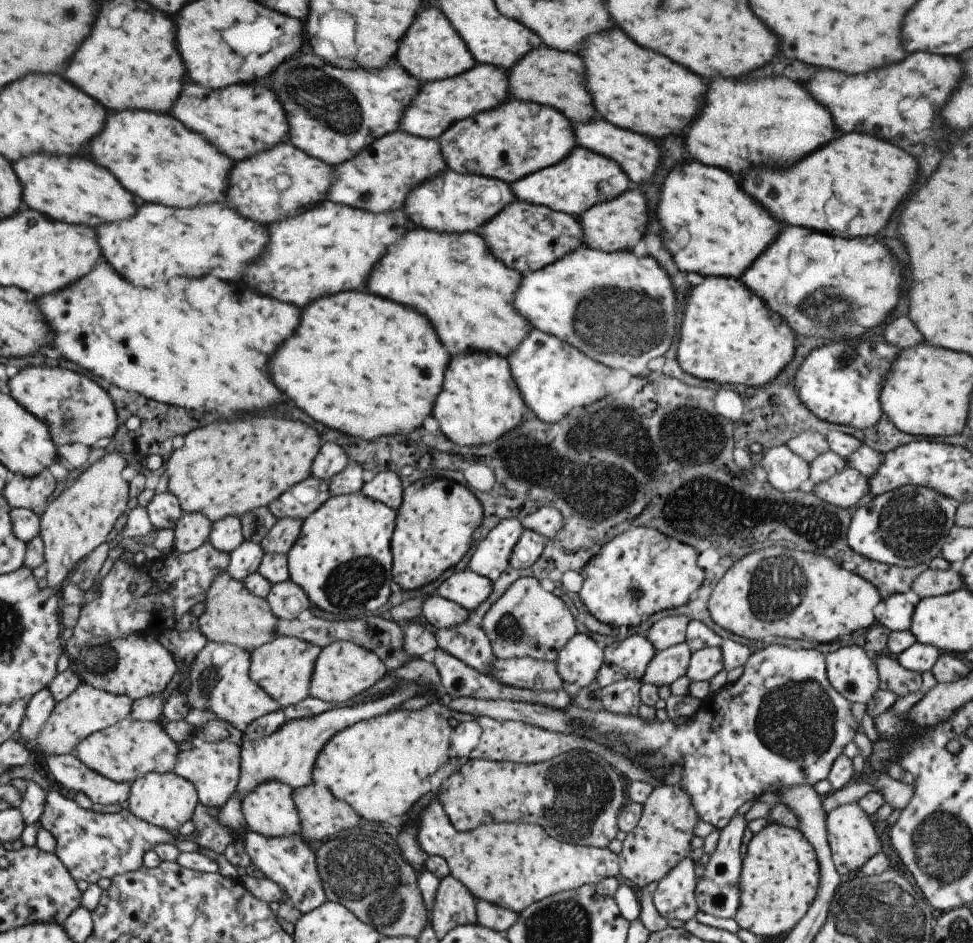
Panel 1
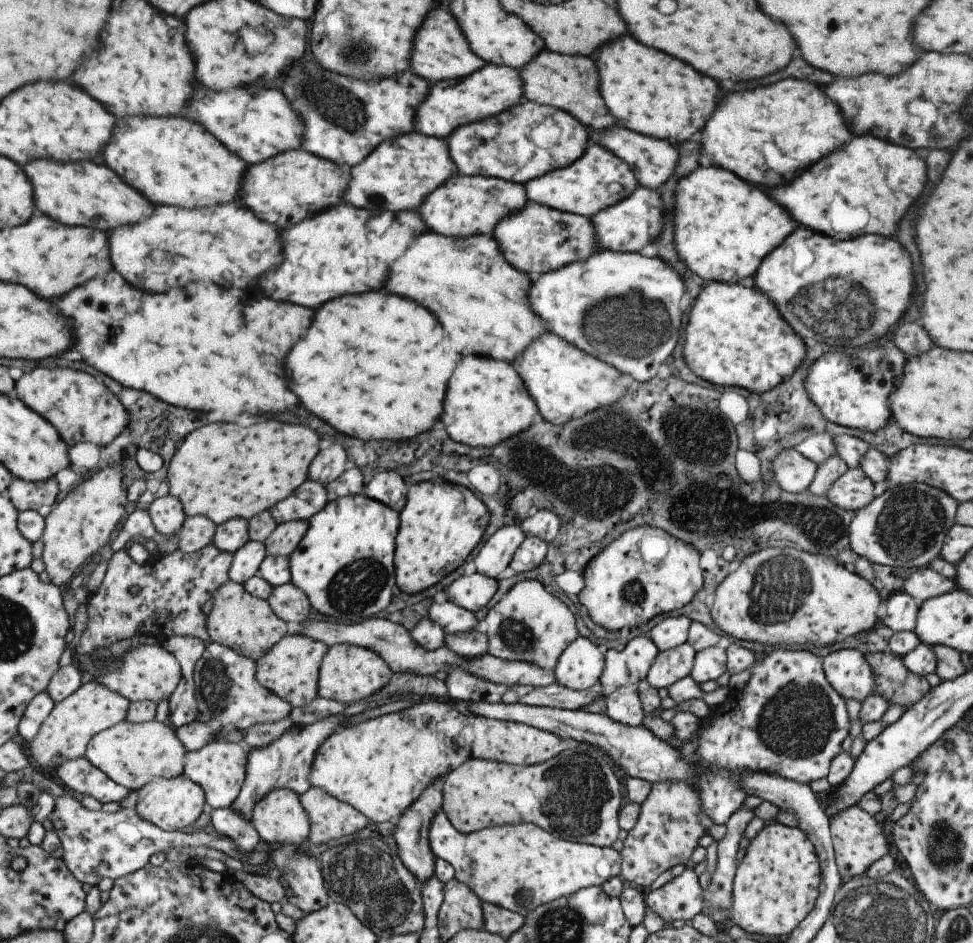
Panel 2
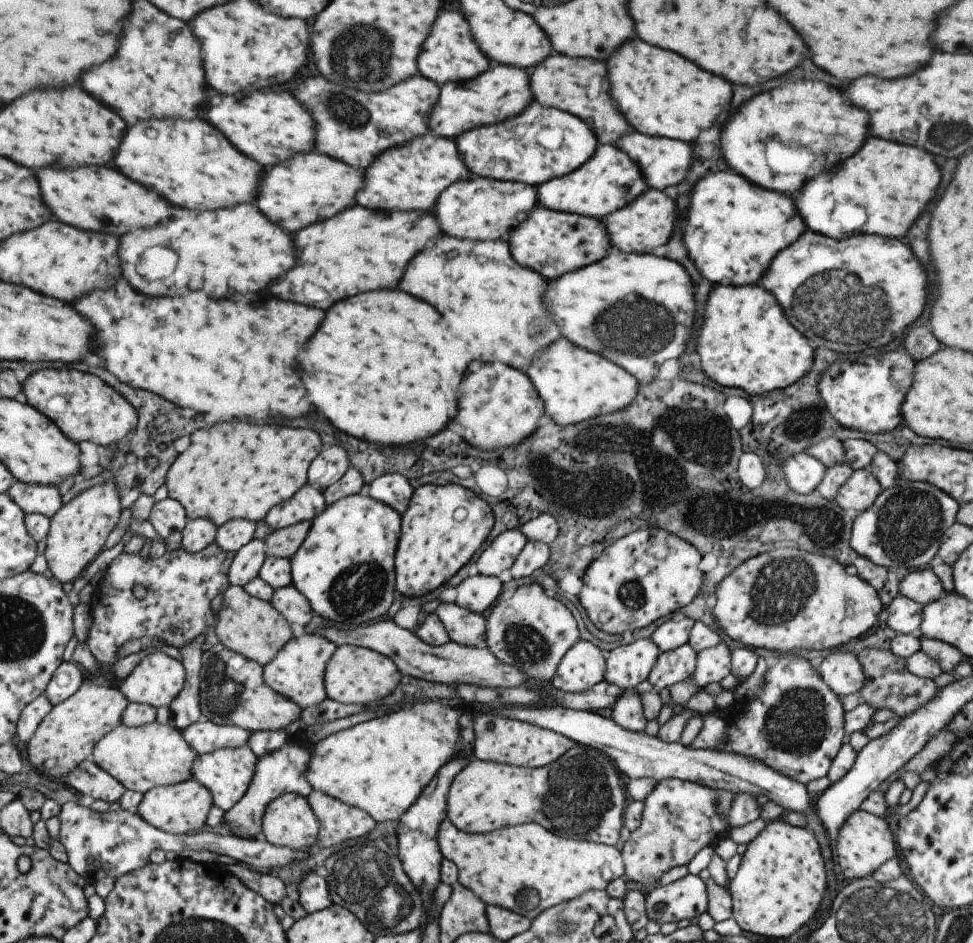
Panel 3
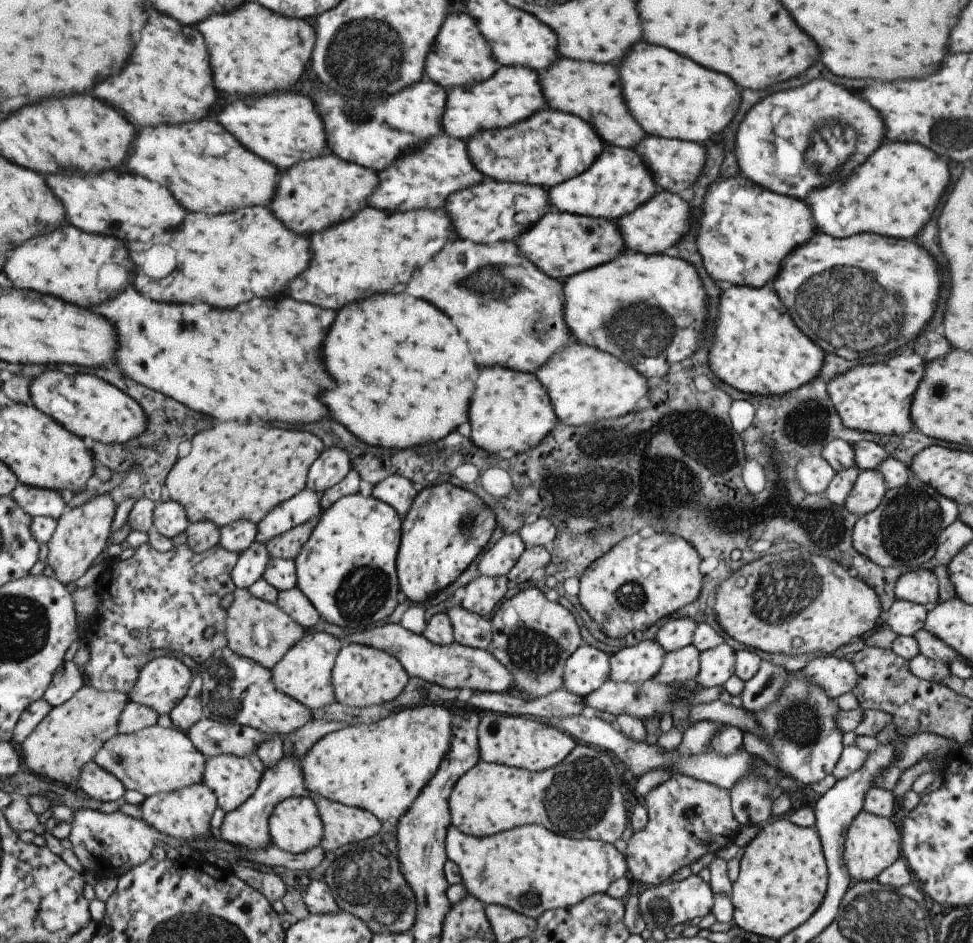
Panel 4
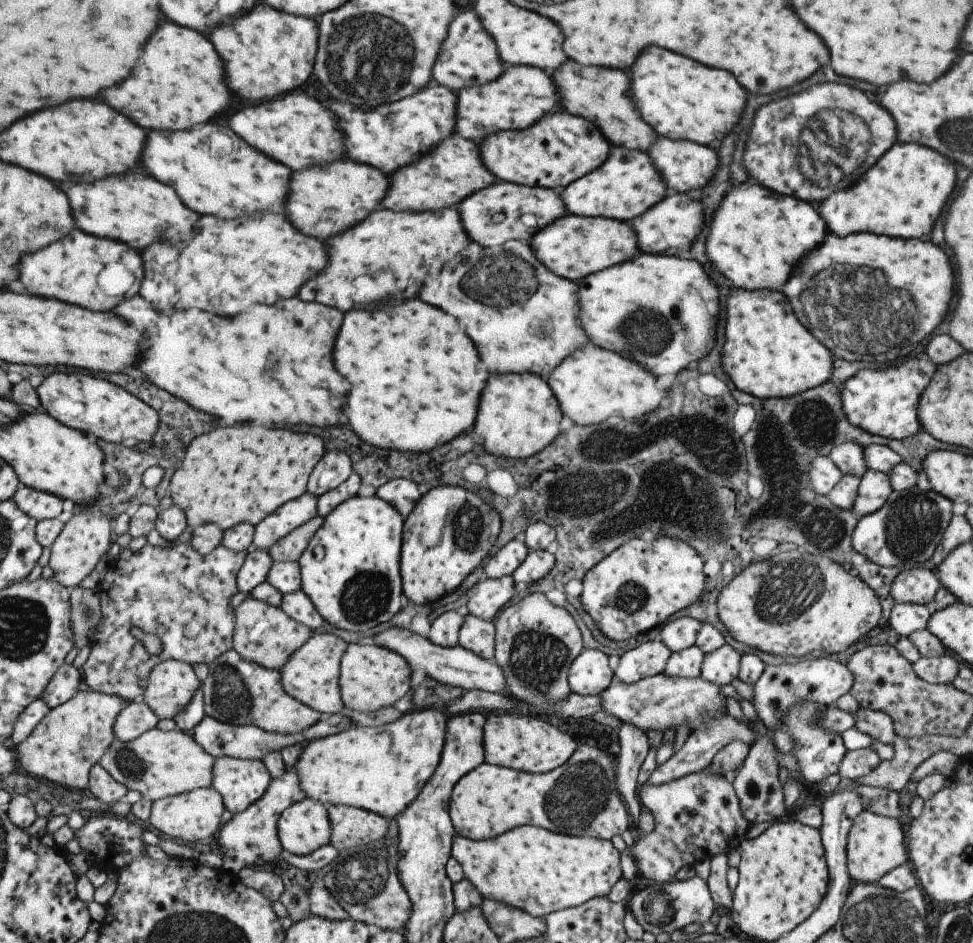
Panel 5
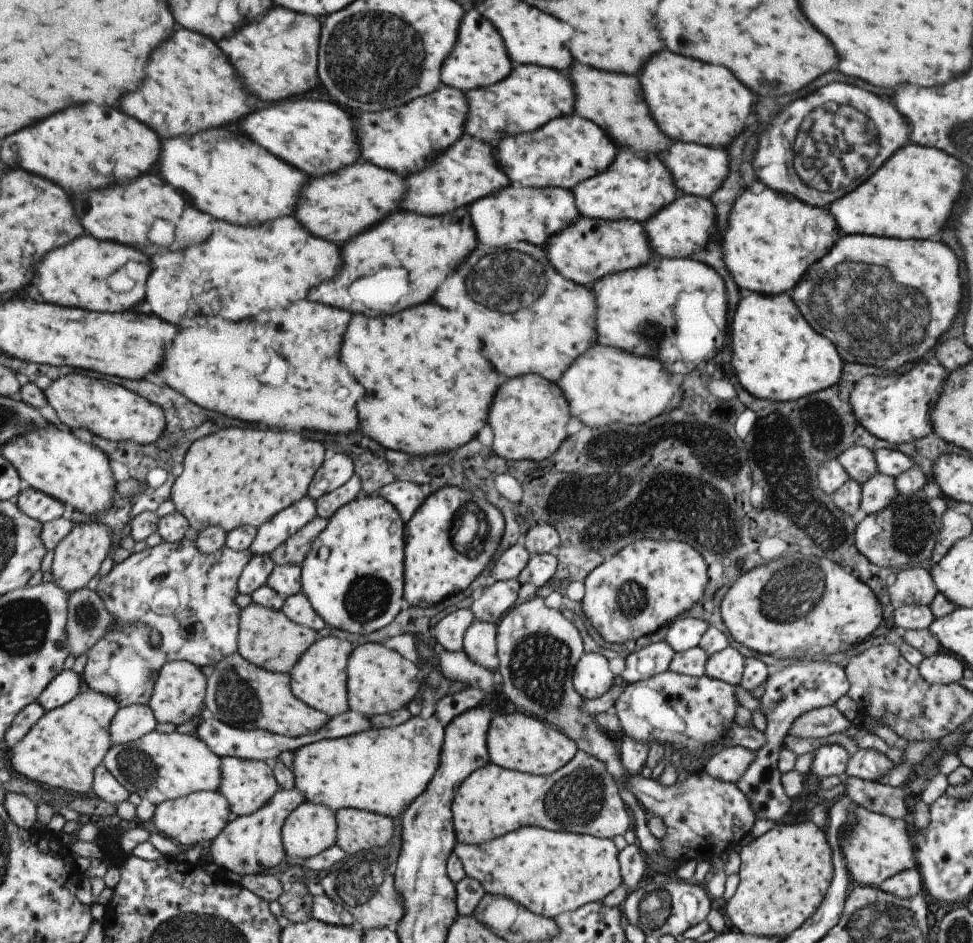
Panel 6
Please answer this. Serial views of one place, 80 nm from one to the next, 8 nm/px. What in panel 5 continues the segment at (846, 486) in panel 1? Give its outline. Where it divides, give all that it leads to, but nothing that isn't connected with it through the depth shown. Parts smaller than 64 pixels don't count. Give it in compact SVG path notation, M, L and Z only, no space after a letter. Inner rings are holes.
M867 469L860 478L852 511L865 516L883 506L893 492L887 474Z

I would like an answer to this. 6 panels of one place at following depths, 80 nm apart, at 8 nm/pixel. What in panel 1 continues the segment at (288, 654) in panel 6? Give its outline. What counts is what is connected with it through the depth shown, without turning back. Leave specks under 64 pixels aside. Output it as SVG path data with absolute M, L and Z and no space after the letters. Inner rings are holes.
M226 571L219 572L205 592L204 611L195 619L197 631L215 643L228 643L243 651L251 652L257 646L271 642L274 638L276 617L267 602L250 594L241 581L234 580Z

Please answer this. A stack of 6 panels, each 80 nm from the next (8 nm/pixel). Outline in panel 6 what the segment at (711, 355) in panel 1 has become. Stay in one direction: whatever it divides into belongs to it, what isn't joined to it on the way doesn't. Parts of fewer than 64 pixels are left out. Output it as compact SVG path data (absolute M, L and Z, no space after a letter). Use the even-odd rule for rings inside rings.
M741 291L741 294L743 298L737 304L733 320L731 320L731 338L733 338L731 366L743 390L751 392L757 399L788 402L837 385L844 362L840 360L827 338L815 334L811 326L805 324L805 320L795 310L787 294L765 296L765 294L752 291Z

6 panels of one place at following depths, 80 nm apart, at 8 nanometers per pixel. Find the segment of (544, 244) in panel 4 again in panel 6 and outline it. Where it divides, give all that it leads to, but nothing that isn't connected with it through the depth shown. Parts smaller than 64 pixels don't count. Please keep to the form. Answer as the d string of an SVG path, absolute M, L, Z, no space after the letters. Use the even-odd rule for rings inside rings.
M578 217L570 226L565 226L546 240L546 244L541 247L551 263L555 267L555 272L562 278L573 282L574 284L589 287L597 278L602 278L605 274L613 274L629 268L637 268L645 264L653 255L651 247L647 244L647 236L643 232L643 226L640 222L632 220L597 220L589 217Z

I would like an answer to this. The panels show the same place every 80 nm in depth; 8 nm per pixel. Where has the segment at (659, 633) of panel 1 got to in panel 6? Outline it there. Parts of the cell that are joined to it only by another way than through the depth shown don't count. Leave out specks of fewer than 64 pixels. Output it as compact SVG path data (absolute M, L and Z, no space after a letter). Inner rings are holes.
M677 618L667 628L664 642L677 653L698 647L703 632L707 629L703 620L695 618Z

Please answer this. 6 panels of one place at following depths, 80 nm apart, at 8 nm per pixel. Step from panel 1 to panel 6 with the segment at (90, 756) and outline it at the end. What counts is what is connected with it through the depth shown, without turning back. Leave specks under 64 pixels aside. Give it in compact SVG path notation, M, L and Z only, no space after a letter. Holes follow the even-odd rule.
M153 730L133 742L113 744L103 765L129 793L138 794L157 806L196 791L217 791L219 760L193 733L159 734Z

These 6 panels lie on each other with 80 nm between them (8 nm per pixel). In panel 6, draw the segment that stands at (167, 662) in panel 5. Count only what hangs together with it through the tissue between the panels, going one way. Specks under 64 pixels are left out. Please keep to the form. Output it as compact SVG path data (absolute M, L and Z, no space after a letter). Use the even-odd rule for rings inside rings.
M172 661L163 665L159 670L158 677L153 681L153 693L150 702L147 702L156 723L173 724L177 727L183 722L191 722L200 717L203 720L208 717L203 706L205 684L206 679L201 670L189 662Z

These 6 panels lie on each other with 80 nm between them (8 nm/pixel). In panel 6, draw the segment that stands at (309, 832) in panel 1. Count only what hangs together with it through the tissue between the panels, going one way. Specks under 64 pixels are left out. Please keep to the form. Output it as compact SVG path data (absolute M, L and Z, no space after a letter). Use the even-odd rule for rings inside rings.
M343 808L335 810L335 845L346 854L387 845L393 836L391 817Z

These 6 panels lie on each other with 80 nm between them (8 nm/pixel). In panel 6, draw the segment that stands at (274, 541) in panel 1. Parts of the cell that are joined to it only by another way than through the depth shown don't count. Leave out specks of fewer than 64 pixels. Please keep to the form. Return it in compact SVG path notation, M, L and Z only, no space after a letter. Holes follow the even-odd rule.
M314 517L305 526L293 532L282 544L279 544L268 556L276 566L285 564L301 565L307 550L311 548L311 542L315 541L317 534L325 526L327 521L323 518Z

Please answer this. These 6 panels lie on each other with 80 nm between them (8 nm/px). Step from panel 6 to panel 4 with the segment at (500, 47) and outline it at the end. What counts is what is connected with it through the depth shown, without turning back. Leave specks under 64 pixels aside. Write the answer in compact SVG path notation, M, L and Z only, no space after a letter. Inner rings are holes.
M452 10L435 35L432 49L423 65L423 72L426 79L447 92L453 87L483 82L495 74L499 67L500 64L492 57L488 42L480 36L475 21L468 14L453 14Z

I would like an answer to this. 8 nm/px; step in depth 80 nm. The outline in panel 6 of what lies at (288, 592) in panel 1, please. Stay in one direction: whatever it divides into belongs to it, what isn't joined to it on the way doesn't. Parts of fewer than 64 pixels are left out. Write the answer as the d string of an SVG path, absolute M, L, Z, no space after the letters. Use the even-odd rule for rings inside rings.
M301 592L285 597L280 612L285 614L291 622L311 628L320 634L327 630L327 625L315 614L309 605L309 600Z

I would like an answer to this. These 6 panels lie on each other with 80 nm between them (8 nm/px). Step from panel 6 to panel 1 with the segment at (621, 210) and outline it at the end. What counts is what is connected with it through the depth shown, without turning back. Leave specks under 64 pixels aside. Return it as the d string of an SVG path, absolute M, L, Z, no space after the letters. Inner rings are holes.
M575 147L561 162L521 177L511 183L509 189L519 201L546 206L578 218L593 205L614 199L629 190L627 182L627 176L614 160L588 148Z

